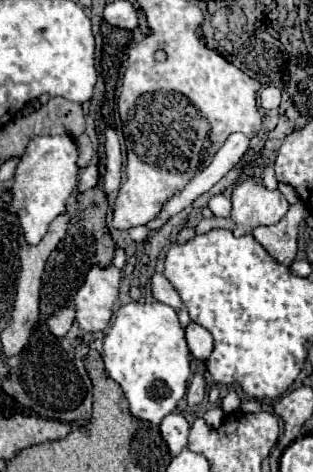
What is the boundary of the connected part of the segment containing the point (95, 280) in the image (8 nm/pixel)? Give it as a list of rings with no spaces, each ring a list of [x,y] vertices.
[[[93,265],[79,291],[69,299],[75,309],[75,323],[83,331],[105,331],[111,323],[113,307],[119,297],[121,269],[115,265]]]

